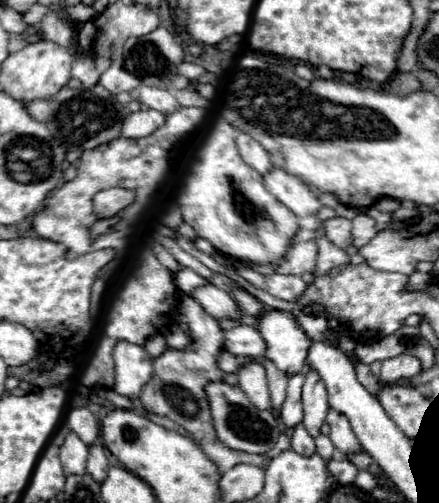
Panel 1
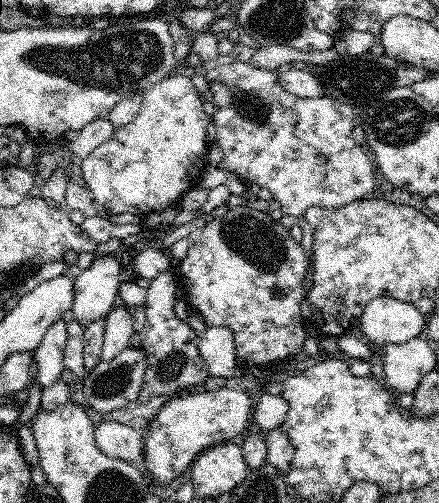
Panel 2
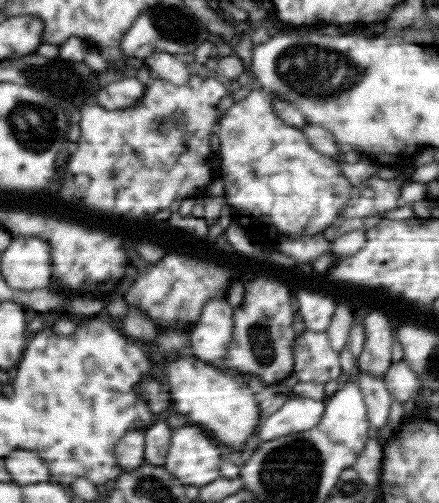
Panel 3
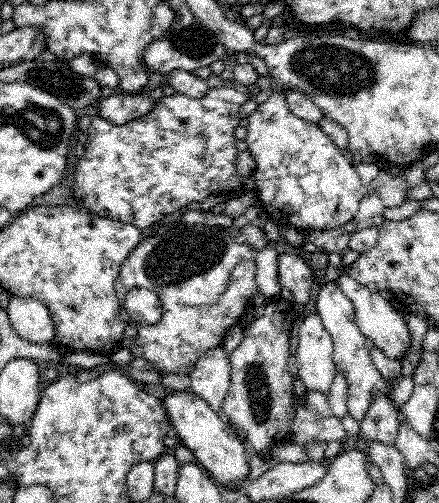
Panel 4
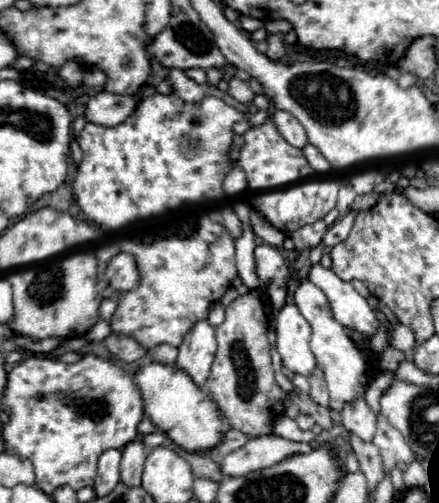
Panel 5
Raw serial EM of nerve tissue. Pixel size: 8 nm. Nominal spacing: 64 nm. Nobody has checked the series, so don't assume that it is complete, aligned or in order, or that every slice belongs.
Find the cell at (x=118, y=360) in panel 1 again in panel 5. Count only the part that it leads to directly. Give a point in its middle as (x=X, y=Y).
(x=198, y=351)

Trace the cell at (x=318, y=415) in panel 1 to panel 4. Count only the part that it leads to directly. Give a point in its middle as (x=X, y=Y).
(x=380, y=424)

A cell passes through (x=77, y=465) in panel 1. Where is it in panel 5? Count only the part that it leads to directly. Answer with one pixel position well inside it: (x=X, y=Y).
(x=108, y=466)

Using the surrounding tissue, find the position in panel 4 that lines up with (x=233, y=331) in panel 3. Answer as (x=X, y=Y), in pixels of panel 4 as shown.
(x=229, y=373)

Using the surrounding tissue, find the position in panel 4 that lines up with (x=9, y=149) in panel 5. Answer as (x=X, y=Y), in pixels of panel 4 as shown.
(x=8, y=154)

